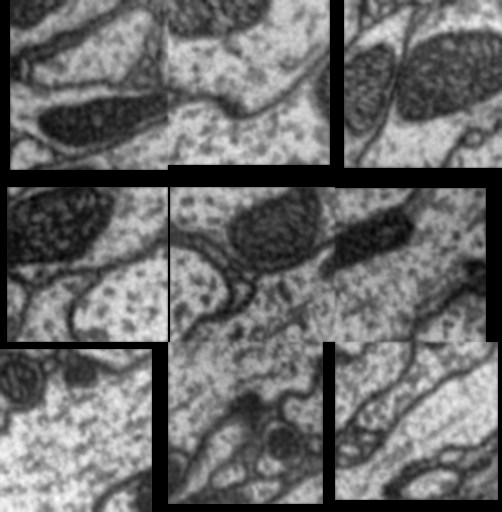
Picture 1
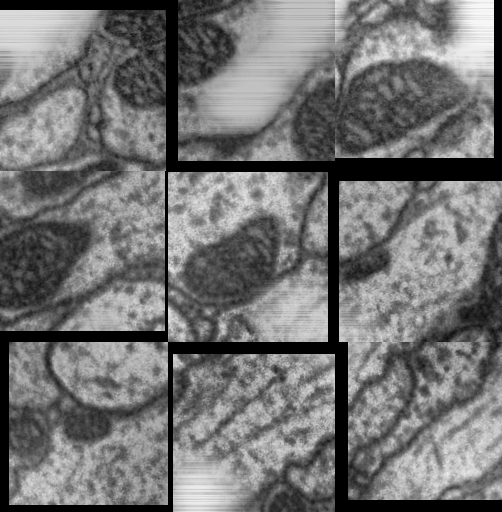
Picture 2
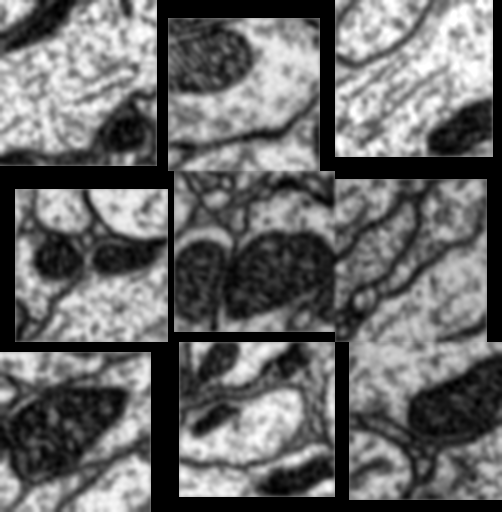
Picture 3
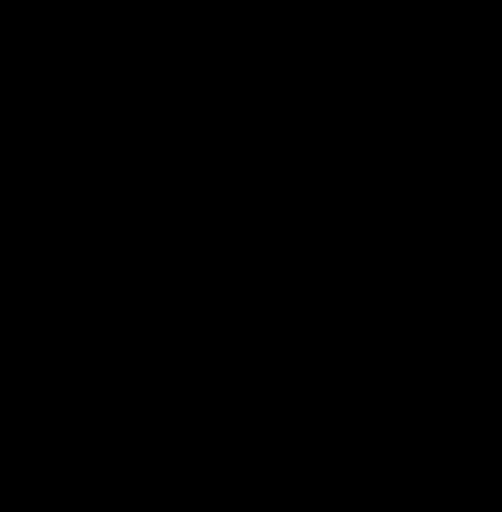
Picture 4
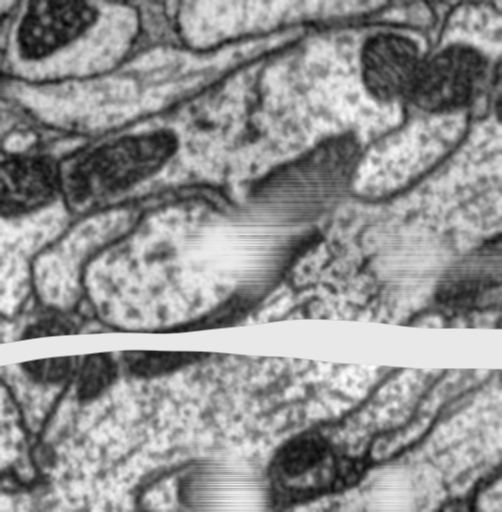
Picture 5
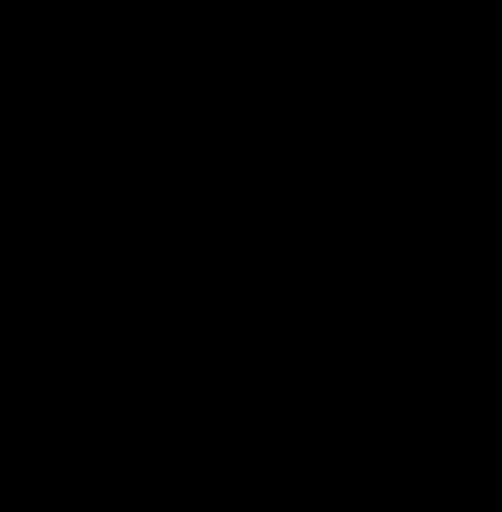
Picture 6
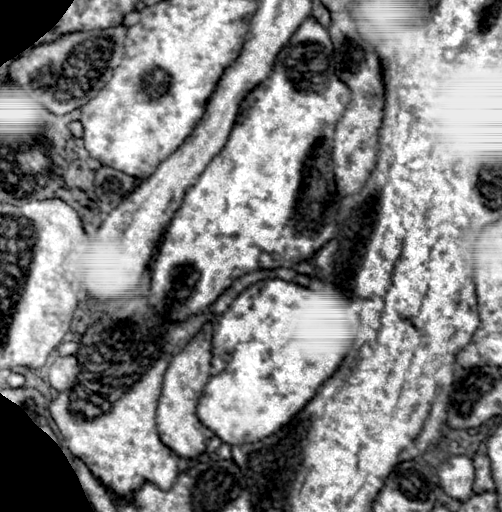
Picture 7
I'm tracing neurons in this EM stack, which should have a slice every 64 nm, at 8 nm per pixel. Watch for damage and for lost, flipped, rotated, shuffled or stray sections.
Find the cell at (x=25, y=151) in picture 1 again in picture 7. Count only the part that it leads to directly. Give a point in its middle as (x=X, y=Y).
(x=63, y=373)

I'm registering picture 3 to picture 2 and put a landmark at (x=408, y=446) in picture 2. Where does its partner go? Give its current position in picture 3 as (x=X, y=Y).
(x=406, y=288)

